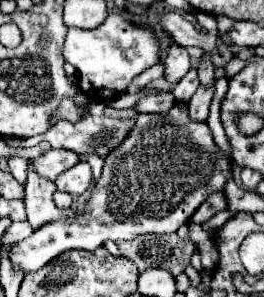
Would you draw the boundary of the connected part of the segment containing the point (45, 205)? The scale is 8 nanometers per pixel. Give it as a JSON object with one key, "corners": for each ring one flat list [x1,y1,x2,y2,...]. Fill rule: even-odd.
{"corners":[[29,165,29,177,25,187,25,205,27,205,27,221,33,225,33,229,39,229,47,221,55,221,61,217,71,217,71,209,57,209,53,203,55,183,45,181,45,177,33,173,33,167]]}

